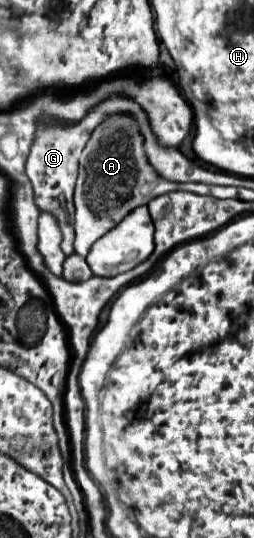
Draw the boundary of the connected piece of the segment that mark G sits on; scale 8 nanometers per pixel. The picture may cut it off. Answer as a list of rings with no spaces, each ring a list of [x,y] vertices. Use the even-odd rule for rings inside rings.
[[[113,94],[107,100],[101,100],[99,104],[95,104],[93,108],[89,108],[87,116],[75,124],[65,124],[61,120],[53,122],[49,128],[43,130],[43,134],[35,136],[35,142],[31,146],[31,154],[27,158],[27,176],[33,184],[35,196],[37,196],[37,206],[41,210],[53,212],[61,224],[63,230],[63,242],[61,248],[65,252],[65,256],[73,254],[73,242],[69,242],[69,232],[71,232],[71,224],[73,224],[73,216],[75,216],[75,206],[73,206],[73,190],[75,190],[75,182],[77,182],[77,164],[79,164],[79,156],[81,150],[85,148],[93,128],[97,128],[97,124],[101,124],[101,120],[109,114],[109,112],[131,112],[137,108],[141,108],[133,98],[123,96],[123,94]]]

